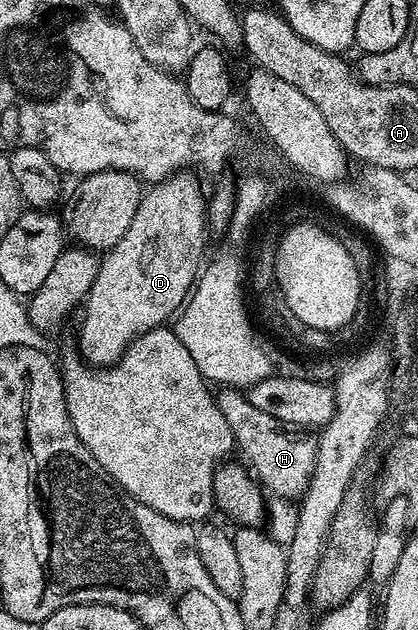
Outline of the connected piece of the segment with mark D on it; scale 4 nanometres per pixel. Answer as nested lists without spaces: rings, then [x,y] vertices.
[[[176,171],[165,180],[152,184],[150,188],[144,192],[141,200],[139,200],[137,215],[133,215],[133,223],[129,223],[129,231],[125,231],[125,235],[121,239],[117,239],[117,243],[112,249],[108,249],[102,254],[99,262],[99,270],[97,271],[97,279],[93,279],[93,287],[88,291],[87,300],[81,309],[81,314],[83,313],[83,322],[79,325],[79,346],[77,346],[77,352],[87,364],[96,367],[116,365],[121,359],[121,355],[141,335],[145,335],[151,329],[160,328],[164,323],[170,322],[172,318],[178,314],[179,310],[183,308],[201,272],[201,266],[204,264],[205,256],[203,257],[203,244],[206,243],[207,237],[209,238],[205,189],[203,193],[203,189],[199,186],[199,181],[194,175],[196,176],[196,174],[191,171]]]

